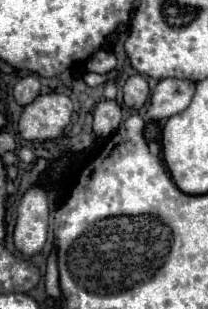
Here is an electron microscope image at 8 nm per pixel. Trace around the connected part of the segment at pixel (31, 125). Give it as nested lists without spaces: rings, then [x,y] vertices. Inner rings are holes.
[[[39,94],[23,108],[19,118],[19,132],[25,140],[57,138],[69,124],[73,102],[65,94]]]

